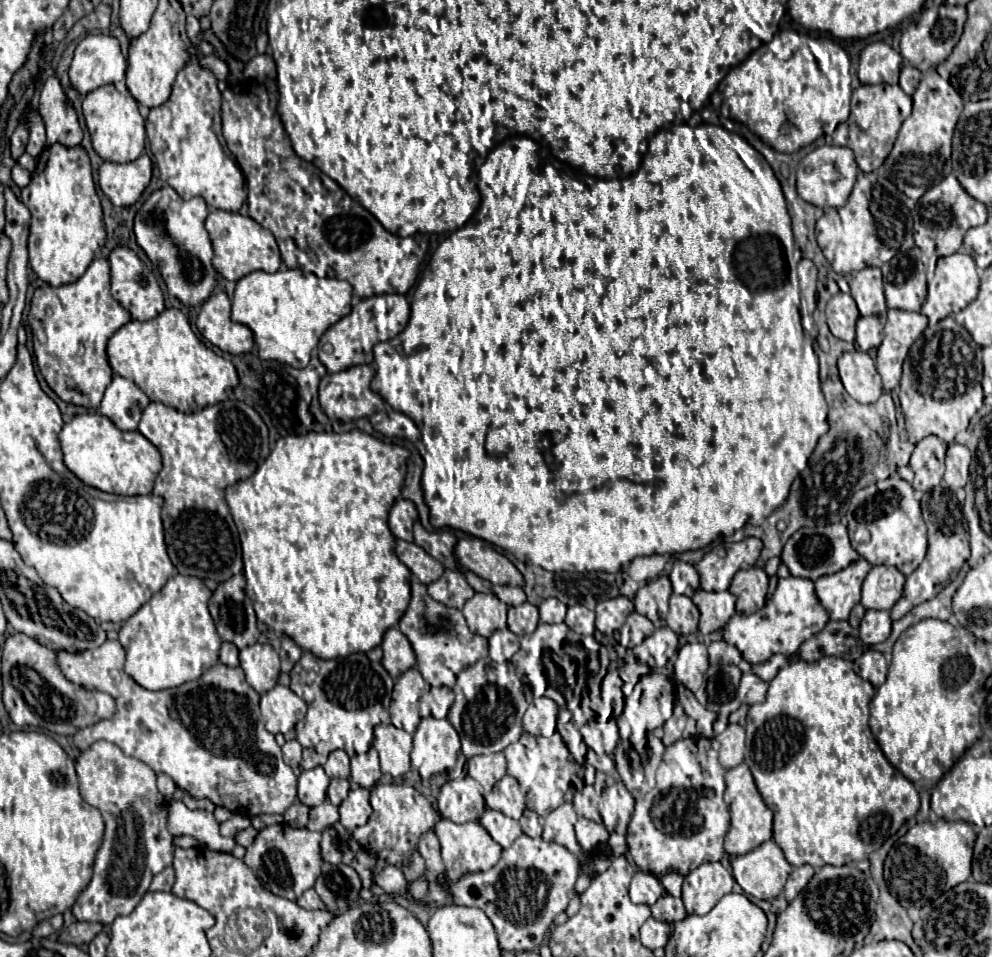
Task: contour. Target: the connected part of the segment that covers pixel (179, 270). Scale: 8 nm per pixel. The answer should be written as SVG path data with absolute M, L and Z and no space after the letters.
M162 186L150 194L134 218L134 234L140 248L160 270L170 296L176 296L188 306L202 304L216 286L216 272L212 268L212 242L208 230L204 228L206 216L208 206L202 196L184 200L170 186Z

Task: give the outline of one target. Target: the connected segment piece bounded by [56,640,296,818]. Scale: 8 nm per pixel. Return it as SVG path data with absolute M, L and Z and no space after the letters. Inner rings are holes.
M106 640L102 646L94 650L84 650L78 654L70 652L56 654L56 662L60 664L60 670L70 682L84 686L88 690L106 692L116 702L116 714L112 718L90 724L74 734L74 744L80 750L88 748L88 744L96 740L114 742L118 748L124 750L124 754L146 762L156 774L158 772L168 774L178 788L186 790L196 800L206 798L214 806L222 806L230 812L240 812L248 818L254 818L258 814L284 814L294 804L296 774L288 764L284 764L282 750L276 744L274 736L266 732L258 708L260 696L246 682L244 670L240 666L230 668L226 664L216 664L194 682L170 690L150 692L138 686L124 672L124 658L126 658L124 648L112 640Z

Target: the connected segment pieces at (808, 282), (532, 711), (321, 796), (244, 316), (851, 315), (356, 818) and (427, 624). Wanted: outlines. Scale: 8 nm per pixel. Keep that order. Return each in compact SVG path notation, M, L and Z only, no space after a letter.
M802 260L798 264L798 277L800 278L800 290L802 290L800 314L810 315L817 306L817 277L818 270L814 262Z
M546 696L534 698L524 714L524 730L536 736L552 736L556 732L556 718L558 706L554 700Z
M312 768L304 770L298 778L298 800L310 808L322 804L326 800L326 790L328 790L330 778L326 776L324 768Z
M278 270L274 274L268 272L252 272L238 280L234 300L232 300L232 320L248 326L254 332L254 342L258 346L258 356L262 360L276 360L282 364L290 364L292 368L306 368L310 362L312 350L318 346L320 336L344 318L352 308L352 286L338 278L316 278L314 274L304 274L300 270Z
M838 292L836 296L832 296L826 306L826 318L828 318L828 328L836 338L854 342L856 322L860 318L860 312L850 294Z
M366 788L350 790L348 798L340 804L340 824L348 830L364 826L370 814L372 814L372 806Z
M418 580L412 582L412 600L400 618L400 632L408 638L416 652L416 668L422 672L424 680L432 686L454 688L460 670L472 666L476 660L488 656L488 640L480 634L468 630L466 620L458 608L450 608L434 600L426 586Z

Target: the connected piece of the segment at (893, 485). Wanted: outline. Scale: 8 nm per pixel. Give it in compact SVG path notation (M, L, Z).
M890 476L856 492L850 498L846 518L852 548L870 564L896 566L904 576L908 576L924 560L928 540L920 502L914 496L912 484L900 476Z

